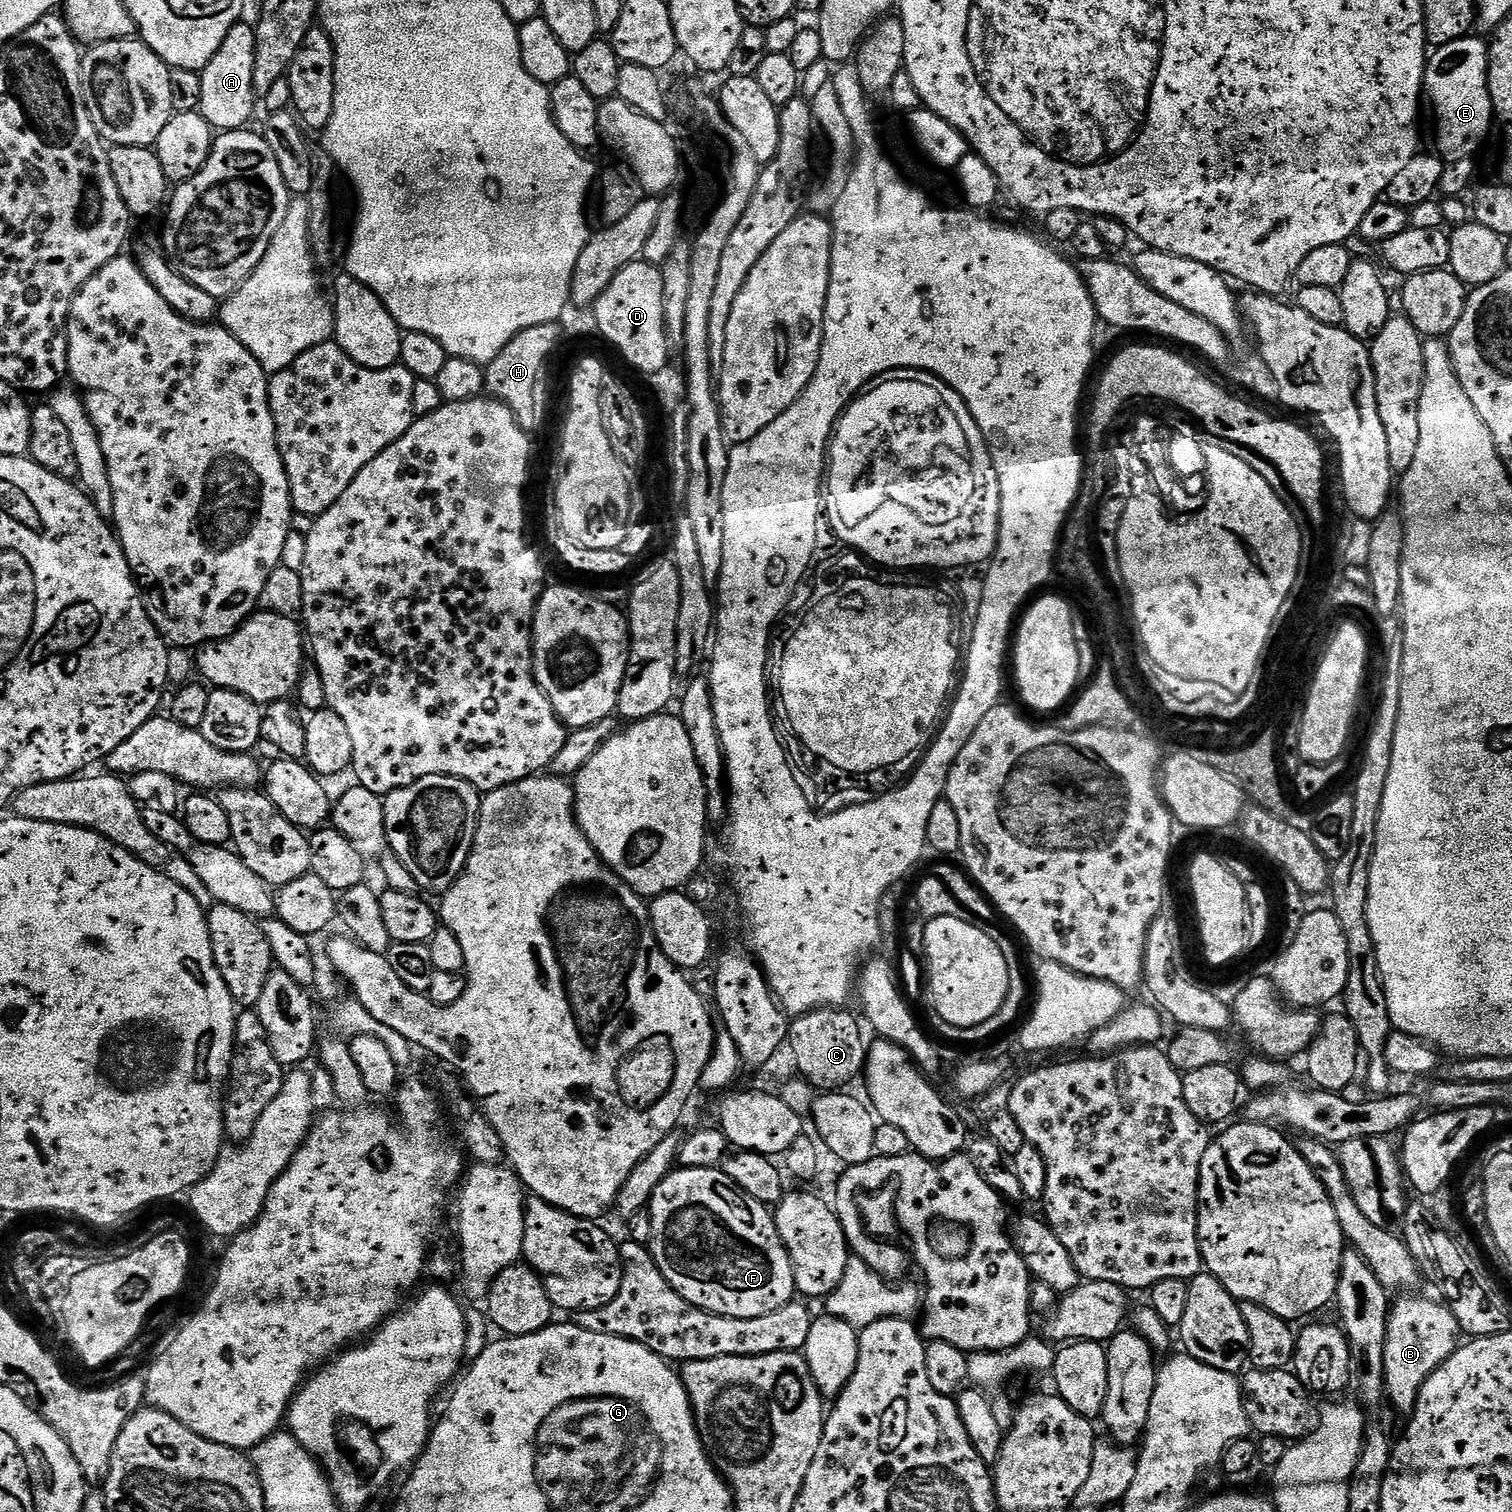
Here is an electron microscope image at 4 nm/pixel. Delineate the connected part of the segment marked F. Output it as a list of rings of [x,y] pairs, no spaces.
[[[677,1167],[654,1190],[650,1251],[662,1278],[686,1302],[707,1312],[730,1318],[758,1318],[793,1303],[797,1295],[794,1270],[780,1241],[776,1217],[769,1205],[747,1196],[726,1173],[715,1168]]]

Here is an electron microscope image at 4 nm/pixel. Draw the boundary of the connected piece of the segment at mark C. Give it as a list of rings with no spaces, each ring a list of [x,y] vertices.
[[[843,1007],[816,1008],[795,1017],[788,1026],[787,1051],[792,1051],[799,1079],[804,1080],[814,1090],[832,1094],[844,1090],[848,1083],[865,1071],[866,1048],[862,1044],[860,1030],[862,1024]]]

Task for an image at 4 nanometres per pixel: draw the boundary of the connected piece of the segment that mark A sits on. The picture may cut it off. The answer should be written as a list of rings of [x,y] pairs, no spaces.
[[[239,23],[233,26],[230,34],[226,34],[226,38],[222,38],[222,46],[218,46],[218,50],[214,54],[214,58],[210,58],[210,62],[200,73],[202,78],[202,102],[199,106],[200,115],[206,118],[206,122],[210,122],[210,126],[214,130],[220,132],[235,132],[243,129],[244,124],[252,116],[256,104],[258,108],[258,97],[254,90],[254,58],[256,57],[256,30],[255,27]]]

